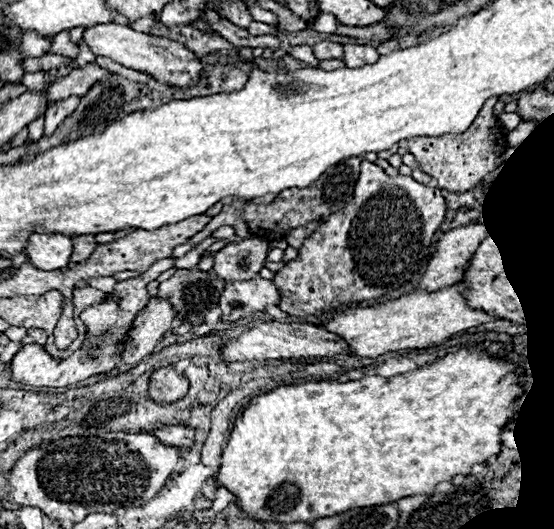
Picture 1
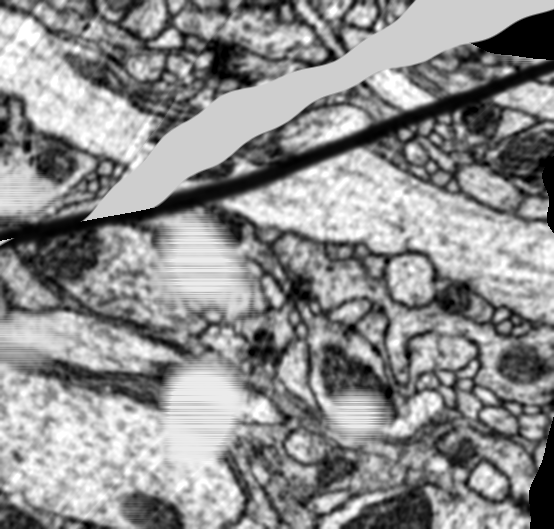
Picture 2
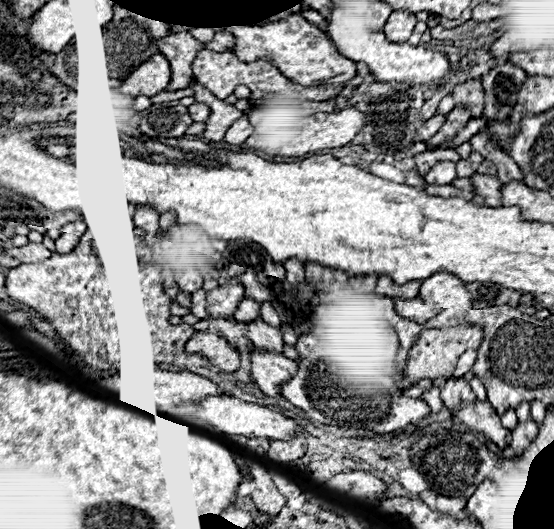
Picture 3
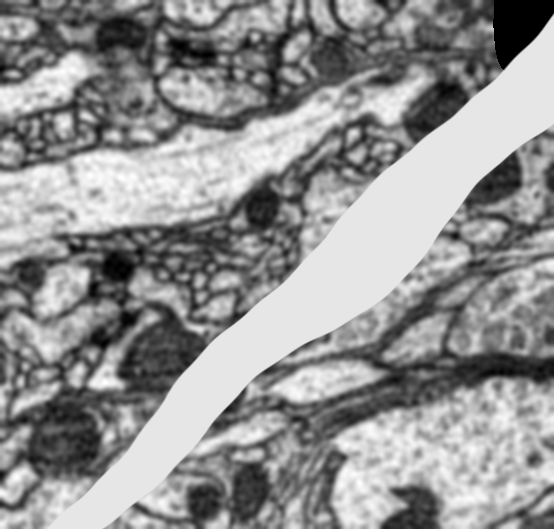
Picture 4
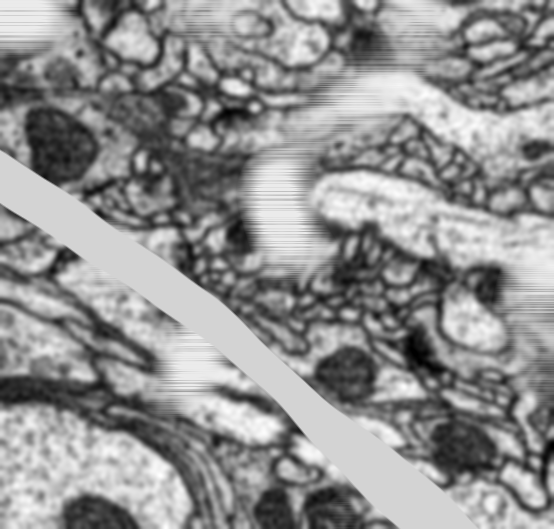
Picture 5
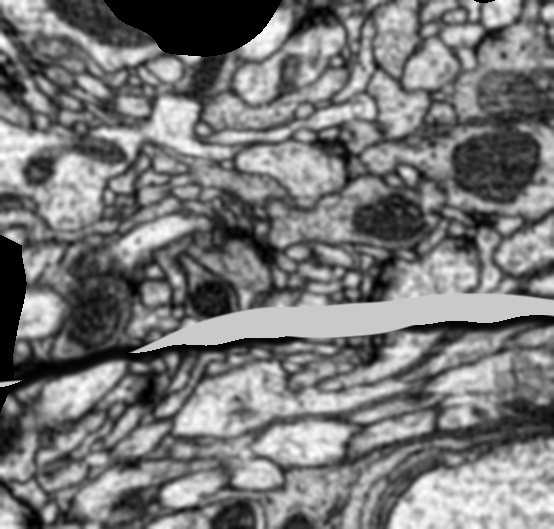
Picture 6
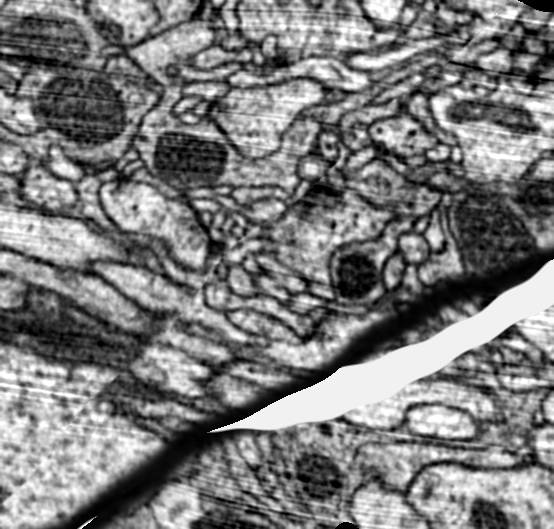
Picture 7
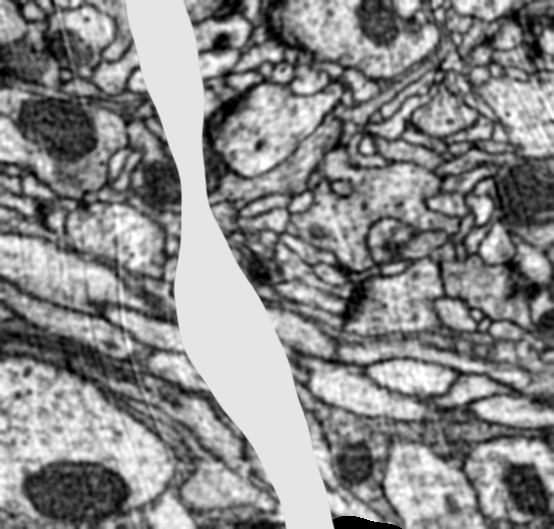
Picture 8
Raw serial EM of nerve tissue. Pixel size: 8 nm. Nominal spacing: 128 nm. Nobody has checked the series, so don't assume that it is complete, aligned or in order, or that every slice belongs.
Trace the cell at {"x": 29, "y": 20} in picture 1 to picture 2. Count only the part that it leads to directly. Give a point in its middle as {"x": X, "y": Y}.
{"x": 394, "y": 88}

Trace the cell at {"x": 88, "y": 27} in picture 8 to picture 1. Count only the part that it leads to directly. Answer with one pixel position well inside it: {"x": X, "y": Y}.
{"x": 351, "y": 8}

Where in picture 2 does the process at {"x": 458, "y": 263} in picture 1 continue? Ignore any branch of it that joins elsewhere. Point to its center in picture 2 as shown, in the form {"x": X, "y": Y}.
{"x": 25, "y": 292}

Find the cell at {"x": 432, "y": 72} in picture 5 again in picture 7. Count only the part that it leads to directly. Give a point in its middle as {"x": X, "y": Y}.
{"x": 419, "y": 29}

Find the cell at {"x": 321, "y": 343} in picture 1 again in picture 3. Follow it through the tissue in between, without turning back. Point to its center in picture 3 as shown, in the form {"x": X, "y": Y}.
{"x": 234, "y": 417}

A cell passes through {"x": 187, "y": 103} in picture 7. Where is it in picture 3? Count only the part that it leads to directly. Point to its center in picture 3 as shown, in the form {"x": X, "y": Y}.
{"x": 102, "y": 316}

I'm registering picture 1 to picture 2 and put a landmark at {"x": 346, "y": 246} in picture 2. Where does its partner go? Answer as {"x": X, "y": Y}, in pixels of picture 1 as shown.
{"x": 107, "y": 230}

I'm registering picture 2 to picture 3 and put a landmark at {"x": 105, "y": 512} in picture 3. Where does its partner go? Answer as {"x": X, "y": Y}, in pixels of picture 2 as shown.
{"x": 125, "y": 494}

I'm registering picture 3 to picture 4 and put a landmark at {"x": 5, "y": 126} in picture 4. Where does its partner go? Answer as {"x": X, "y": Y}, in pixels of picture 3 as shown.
{"x": 504, "y": 171}

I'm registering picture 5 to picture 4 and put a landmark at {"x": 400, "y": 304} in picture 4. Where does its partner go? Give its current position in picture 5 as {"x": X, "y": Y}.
{"x": 120, "y": 325}

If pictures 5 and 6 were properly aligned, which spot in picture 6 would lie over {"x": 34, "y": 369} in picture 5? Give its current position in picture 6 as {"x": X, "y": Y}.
{"x": 505, "y": 401}

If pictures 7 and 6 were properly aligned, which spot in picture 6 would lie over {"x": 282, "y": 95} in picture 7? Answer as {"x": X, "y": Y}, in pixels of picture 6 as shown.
{"x": 290, "y": 161}

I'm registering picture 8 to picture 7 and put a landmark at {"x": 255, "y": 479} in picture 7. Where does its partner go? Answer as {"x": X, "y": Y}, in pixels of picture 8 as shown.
{"x": 249, "y": 484}

